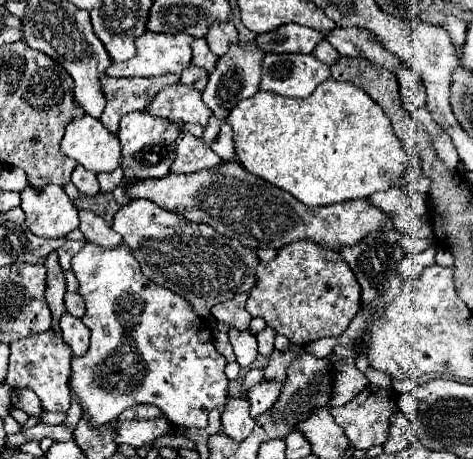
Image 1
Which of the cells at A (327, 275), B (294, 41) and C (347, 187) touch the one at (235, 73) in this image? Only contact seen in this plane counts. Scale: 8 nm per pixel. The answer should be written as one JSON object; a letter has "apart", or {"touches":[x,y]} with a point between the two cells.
{"A":"apart","B":{"touches":[260,46]},"C":{"touches":[239,101]}}

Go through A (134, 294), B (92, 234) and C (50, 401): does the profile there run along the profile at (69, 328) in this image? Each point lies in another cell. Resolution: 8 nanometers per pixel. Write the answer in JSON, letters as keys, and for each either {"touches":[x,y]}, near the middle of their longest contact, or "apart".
{"A":{"touches":[89,338]},"B":"apart","C":{"touches":[67,344]}}

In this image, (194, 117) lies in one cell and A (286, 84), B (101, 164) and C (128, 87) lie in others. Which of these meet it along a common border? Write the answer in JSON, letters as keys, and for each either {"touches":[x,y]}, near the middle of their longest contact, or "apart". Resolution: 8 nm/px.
{"A":"apart","B":"apart","C":{"touches":[157,91]}}

